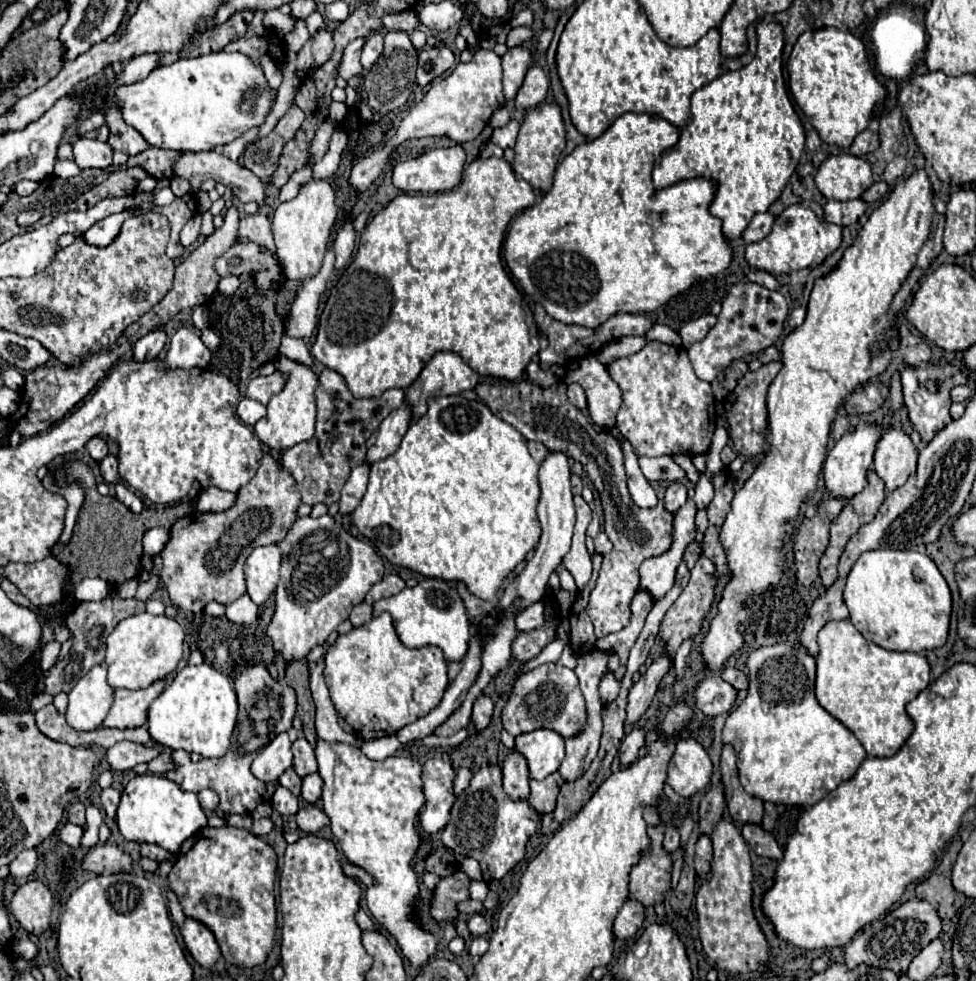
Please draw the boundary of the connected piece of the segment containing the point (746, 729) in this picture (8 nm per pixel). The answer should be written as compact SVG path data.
M778 643L752 651L748 657L748 677L748 697L728 715L722 730L723 743L731 744L737 753L739 780L748 795L770 803L810 807L858 771L866 751L850 729L818 705L814 695L816 661L802 645Z

